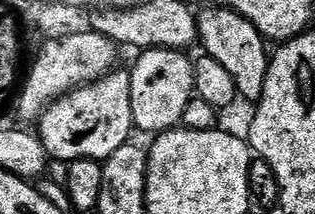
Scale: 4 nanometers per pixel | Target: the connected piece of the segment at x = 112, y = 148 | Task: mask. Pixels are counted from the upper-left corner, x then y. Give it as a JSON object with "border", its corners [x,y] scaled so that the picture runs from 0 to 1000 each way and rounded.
{"border":[[[368,322],[305,388],[273,388],[267,407],[171,463],[117,561],[117,626],[152,729],[213,762],[235,743],[337,752],[371,696],[410,668],[416,612],[416,336],[403,322]]]}

